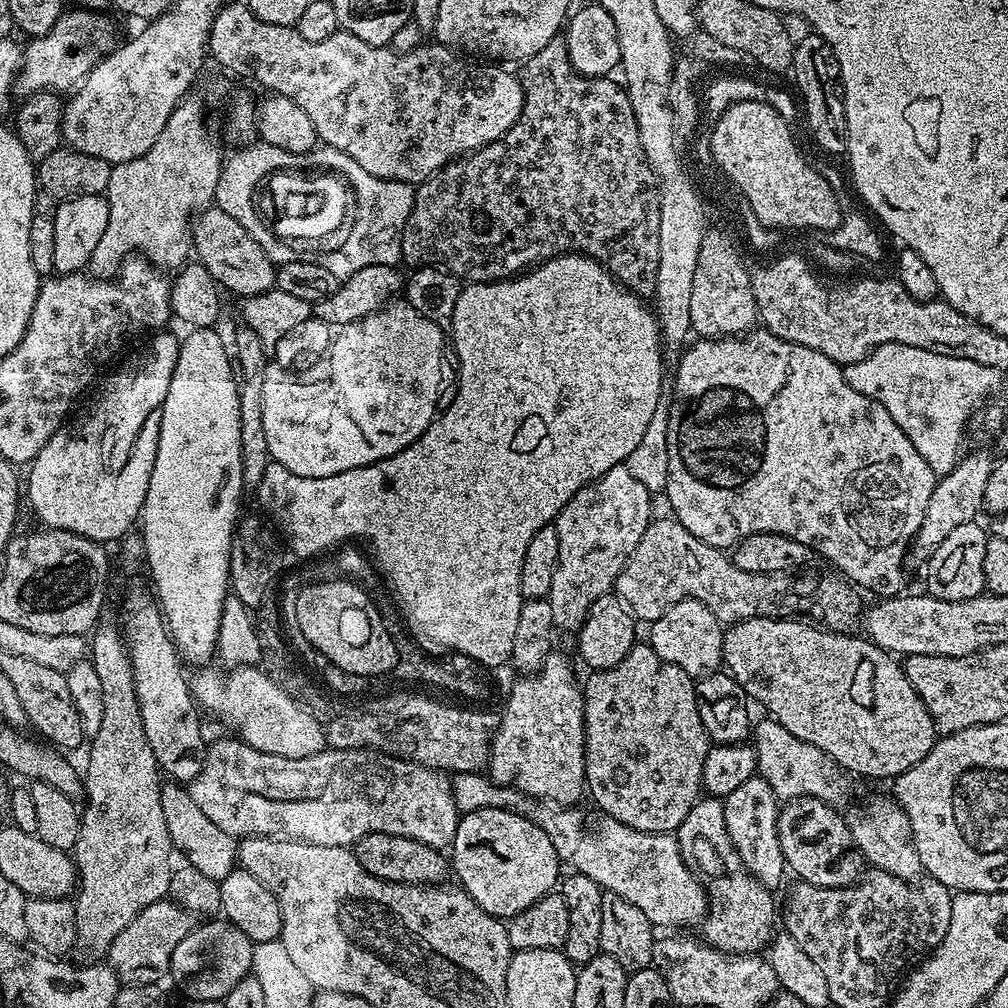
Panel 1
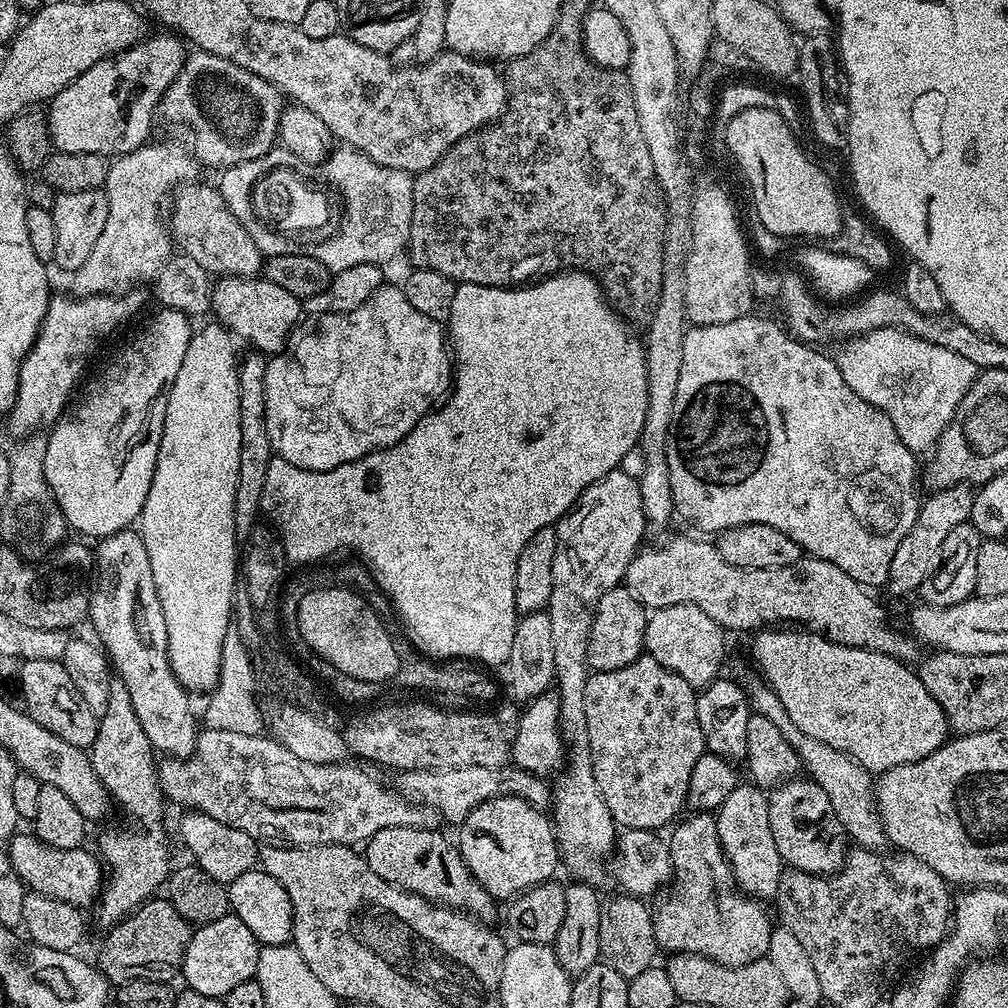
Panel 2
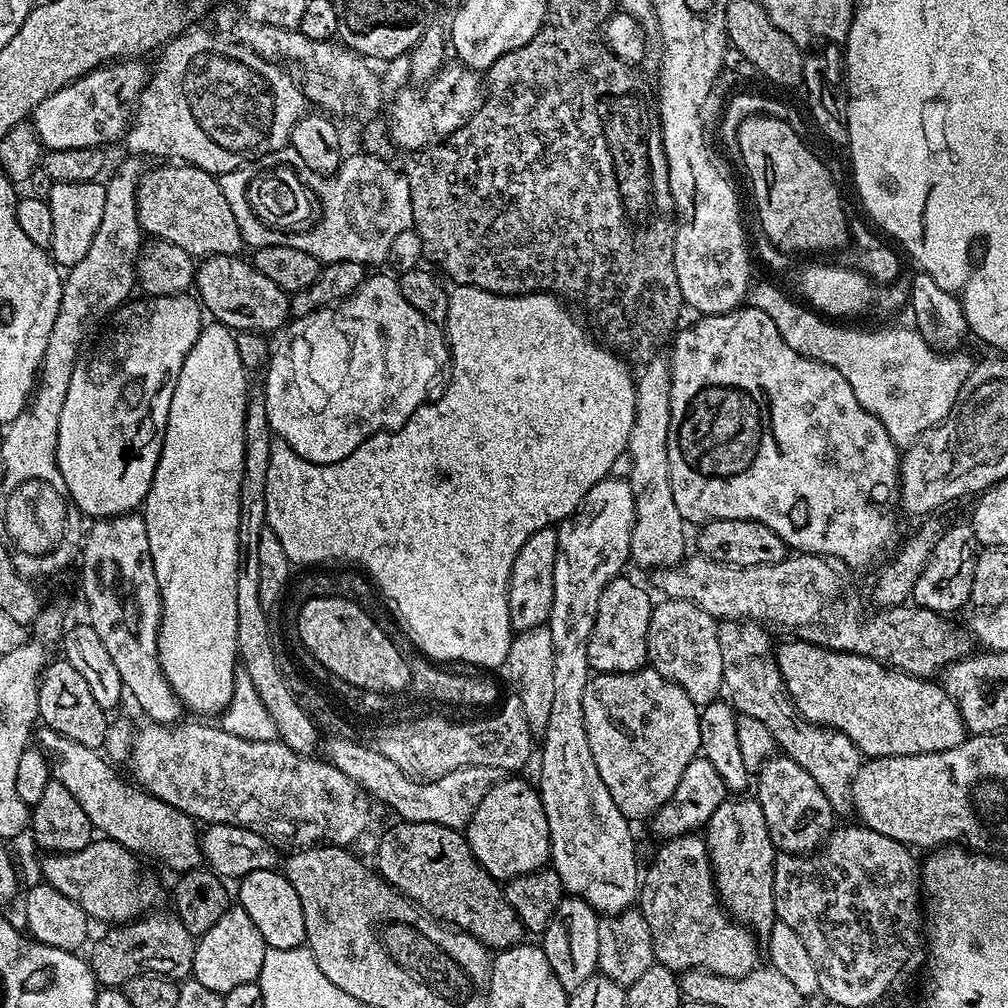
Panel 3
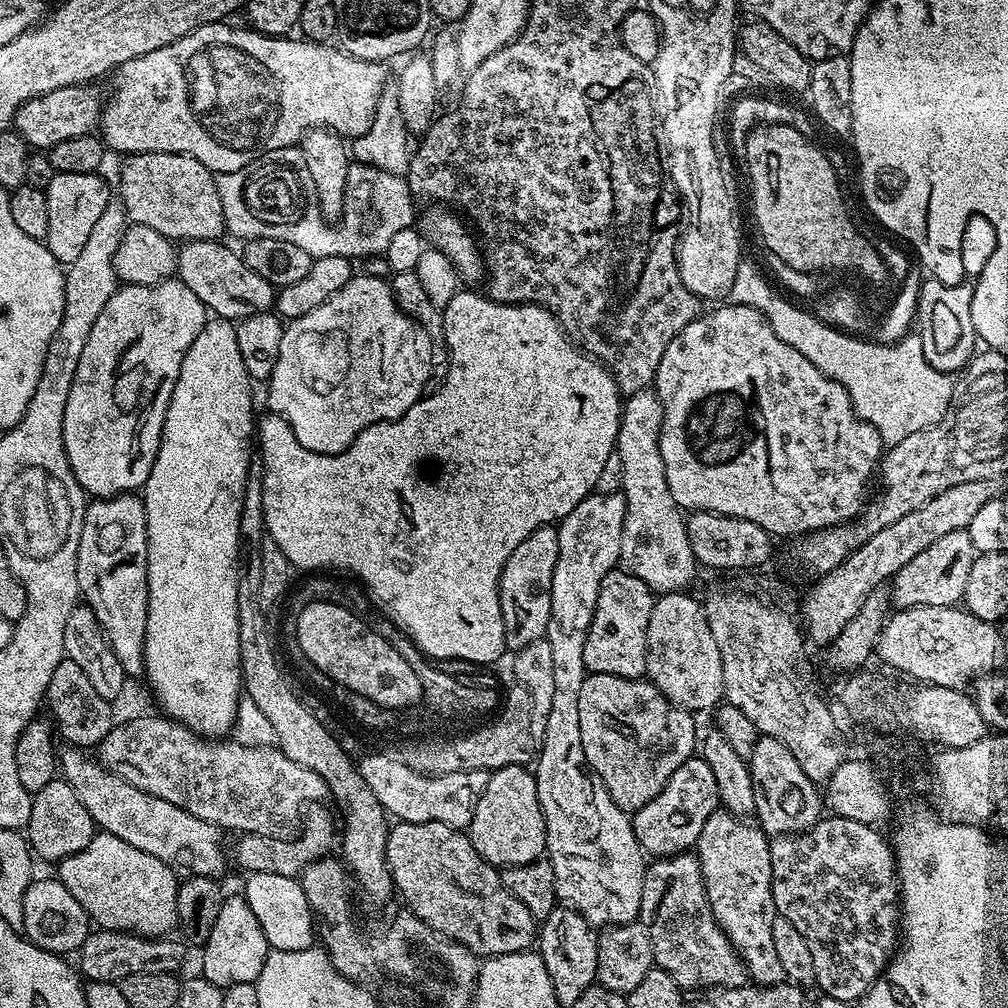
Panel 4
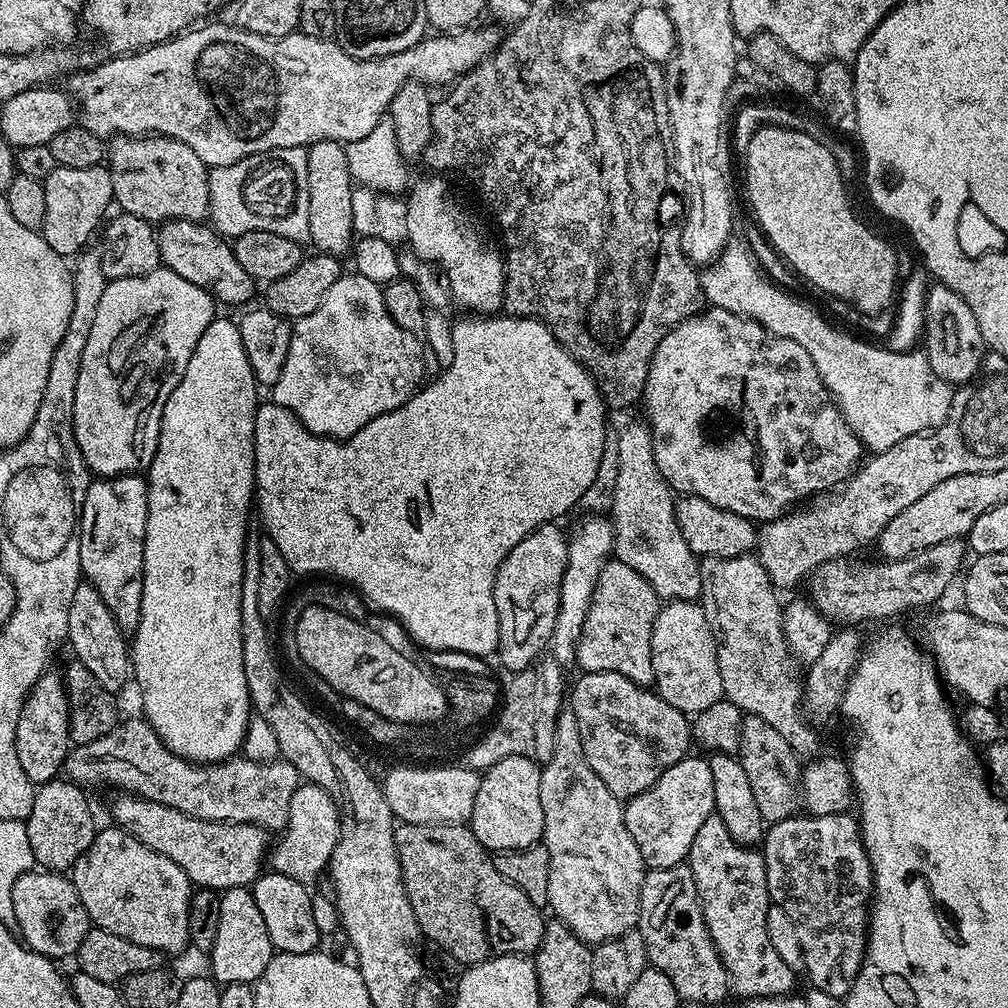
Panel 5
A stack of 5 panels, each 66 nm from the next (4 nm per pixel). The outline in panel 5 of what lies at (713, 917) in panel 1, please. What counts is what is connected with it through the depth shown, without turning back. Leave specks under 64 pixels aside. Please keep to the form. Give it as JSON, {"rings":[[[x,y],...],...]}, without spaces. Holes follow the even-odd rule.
{"rings":[[[687,863],[675,864],[669,868],[653,868],[645,871],[644,881],[642,882],[642,890],[640,891],[640,922],[638,931],[642,934],[642,938],[646,942],[646,954],[648,955],[648,963],[653,968],[662,970],[666,974],[666,978],[670,978],[670,982],[674,982],[674,990],[678,993],[681,1001],[692,1004],[720,1004],[727,996],[730,996],[730,985],[728,982],[728,971],[722,962],[722,958],[718,954],[718,950],[714,946],[714,942],[708,933],[708,927],[704,921],[702,914],[702,906],[700,905],[700,895],[694,886],[694,874],[688,869]]]}

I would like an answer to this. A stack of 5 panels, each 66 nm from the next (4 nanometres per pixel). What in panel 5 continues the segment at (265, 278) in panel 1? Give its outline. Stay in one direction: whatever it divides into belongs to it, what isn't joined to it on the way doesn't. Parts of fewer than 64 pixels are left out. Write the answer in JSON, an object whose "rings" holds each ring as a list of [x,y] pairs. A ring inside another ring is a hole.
{"rings":[[[153,135],[151,138],[113,136],[106,148],[106,164],[112,173],[112,198],[120,212],[129,212],[149,222],[165,220],[203,221],[209,215],[210,182],[209,167],[186,146],[169,136]]]}

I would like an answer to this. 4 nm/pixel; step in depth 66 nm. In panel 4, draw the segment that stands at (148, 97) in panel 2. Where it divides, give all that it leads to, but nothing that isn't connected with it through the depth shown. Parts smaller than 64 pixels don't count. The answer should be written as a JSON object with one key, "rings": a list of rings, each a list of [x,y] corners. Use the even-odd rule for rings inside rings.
{"rings":[[[88,84],[66,86],[62,90],[50,90],[38,98],[30,98],[17,110],[14,121],[15,131],[28,143],[29,149],[47,150],[66,138],[87,136],[99,125],[102,111],[102,96],[95,92],[95,87]]]}

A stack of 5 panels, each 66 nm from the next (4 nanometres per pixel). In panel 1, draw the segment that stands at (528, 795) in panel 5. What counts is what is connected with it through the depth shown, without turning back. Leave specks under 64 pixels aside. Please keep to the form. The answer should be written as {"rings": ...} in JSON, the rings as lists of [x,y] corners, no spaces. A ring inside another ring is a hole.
{"rings":[[[483,808],[461,815],[450,845],[450,868],[454,876],[460,879],[457,880],[459,887],[468,892],[470,898],[474,898],[474,902],[486,910],[486,914],[501,918],[517,916],[526,910],[526,906],[532,906],[538,898],[553,891],[562,876],[560,859],[546,831],[526,817],[505,808]]]}

